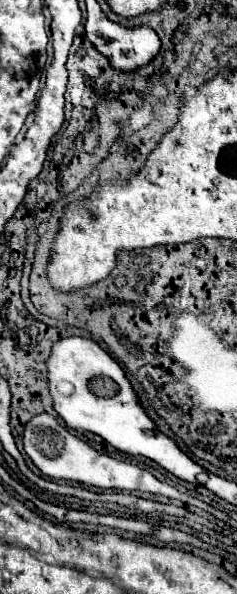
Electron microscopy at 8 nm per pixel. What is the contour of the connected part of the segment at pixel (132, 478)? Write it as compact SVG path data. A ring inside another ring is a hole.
M47 412L33 416L27 426L25 426L25 434L23 434L23 444L25 444L25 452L27 456L33 460L33 464L49 478L53 480L71 480L71 482L81 482L87 486L97 486L103 490L123 490L123 492L149 492L149 494L161 494L167 496L171 500L183 500L189 502L189 496L181 494L179 490L175 490L173 486L159 482L153 474L149 474L147 470L111 458L107 454L99 454L97 450L93 450L87 442L79 440L77 436L73 436L65 426L59 424L59 420Z

